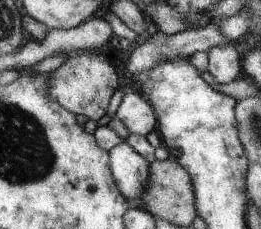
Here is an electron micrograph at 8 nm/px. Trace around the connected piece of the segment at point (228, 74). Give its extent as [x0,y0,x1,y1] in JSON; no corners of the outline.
[208,43,242,85]

